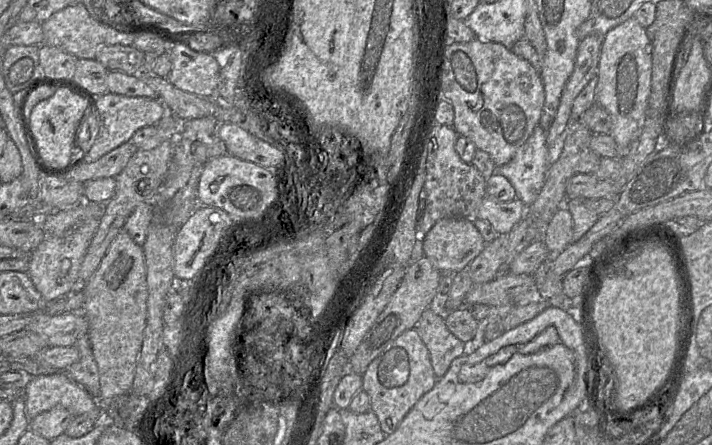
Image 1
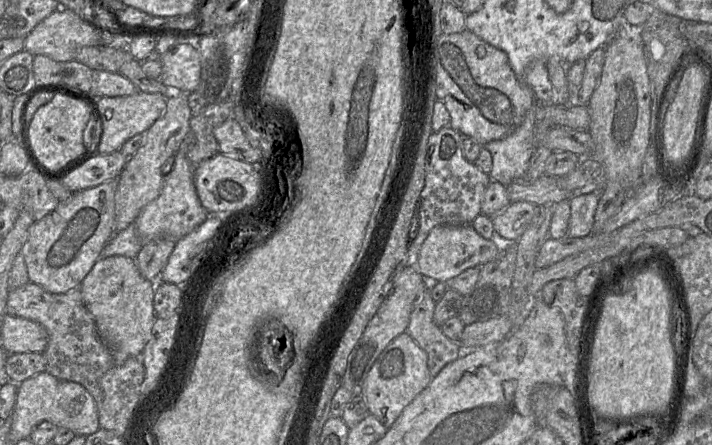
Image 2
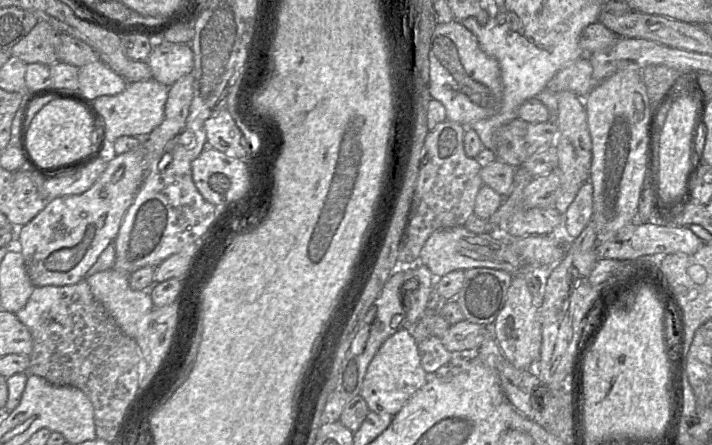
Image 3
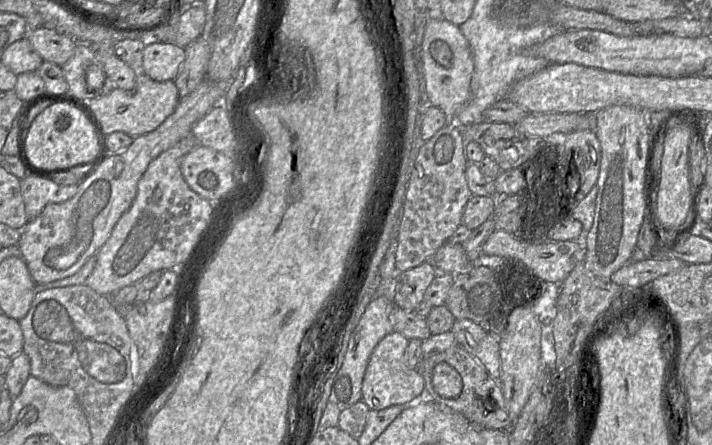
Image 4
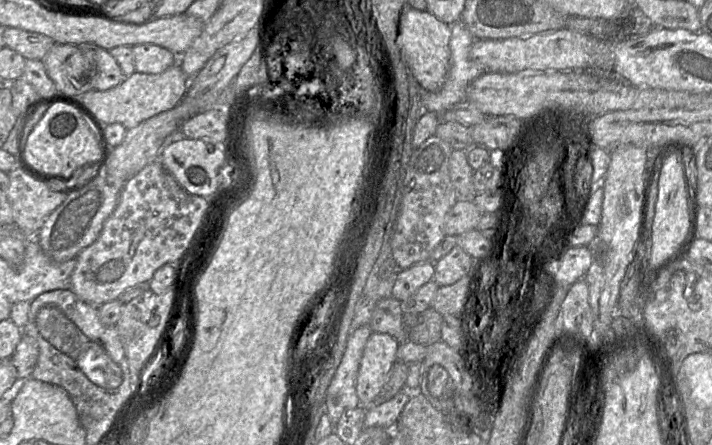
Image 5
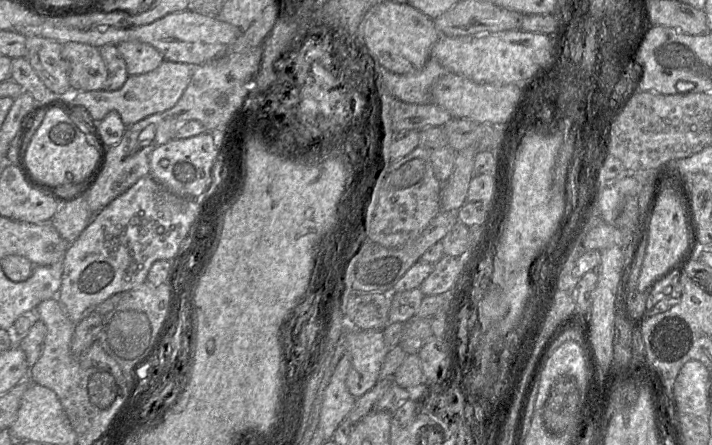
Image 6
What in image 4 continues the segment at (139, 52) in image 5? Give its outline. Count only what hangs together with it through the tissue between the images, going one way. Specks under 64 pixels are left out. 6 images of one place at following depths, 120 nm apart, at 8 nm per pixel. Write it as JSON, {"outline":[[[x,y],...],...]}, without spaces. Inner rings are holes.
{"outline":[[[150,42],[143,50],[143,73],[154,81],[174,81],[184,60],[185,48],[175,43]]]}

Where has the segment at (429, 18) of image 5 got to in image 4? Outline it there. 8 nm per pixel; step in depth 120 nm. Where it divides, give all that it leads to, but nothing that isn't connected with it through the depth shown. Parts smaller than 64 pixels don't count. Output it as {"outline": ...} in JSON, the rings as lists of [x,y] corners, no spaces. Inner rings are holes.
{"outline":[[[429,19],[422,42],[422,60],[426,80],[426,92],[432,106],[440,108],[449,122],[470,97],[470,84],[474,72],[474,60],[470,44],[459,26],[445,20]]]}

